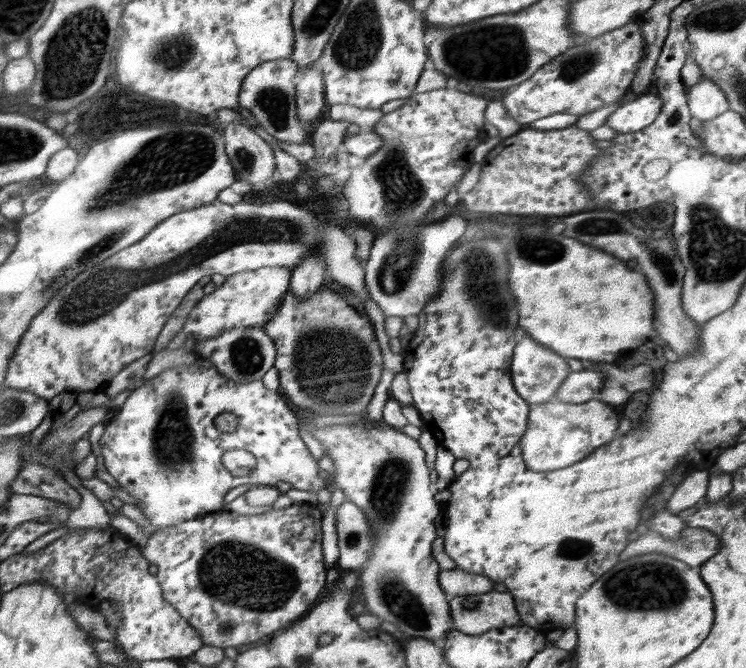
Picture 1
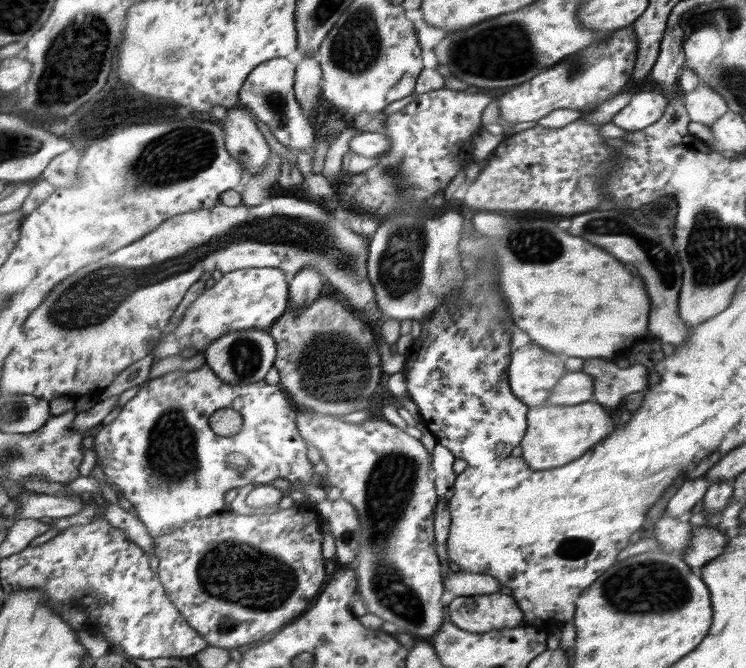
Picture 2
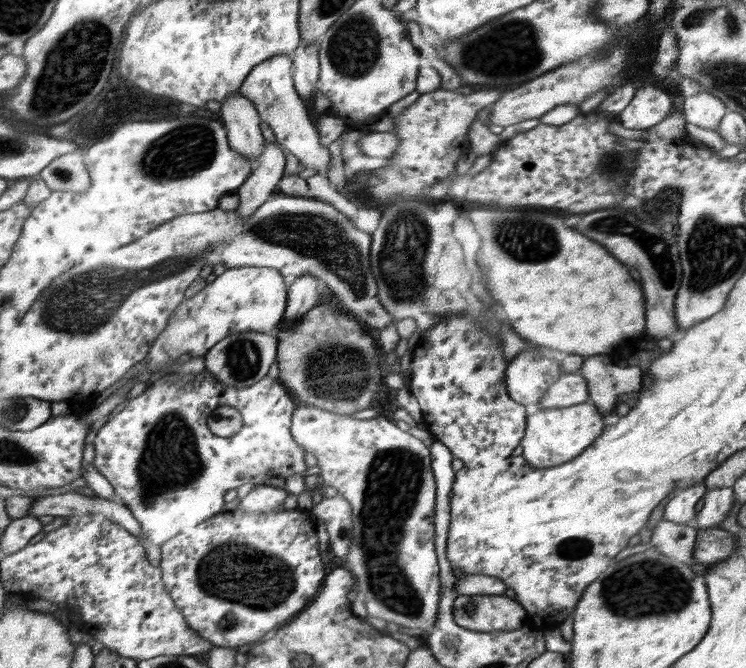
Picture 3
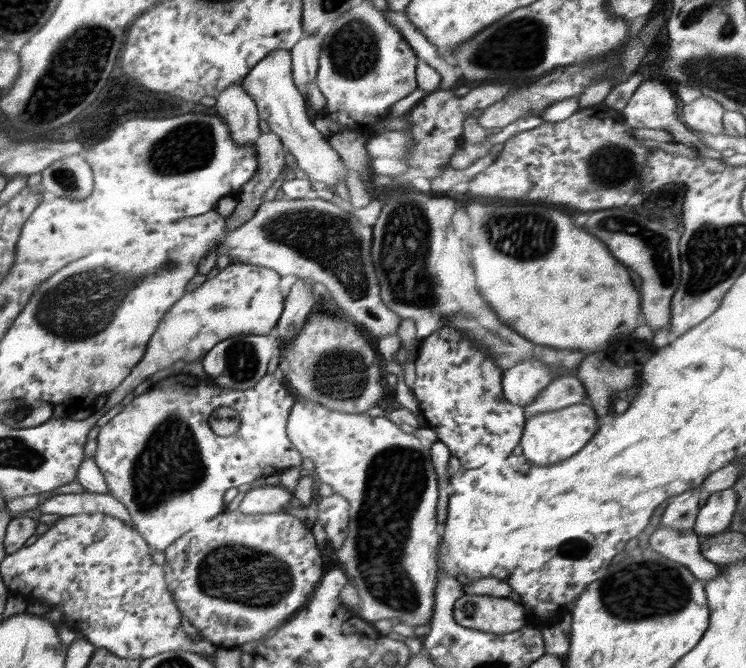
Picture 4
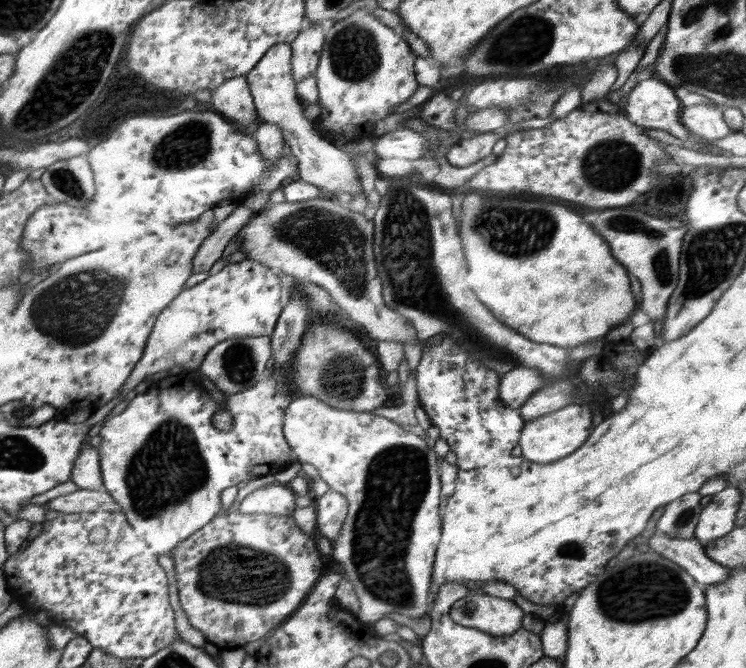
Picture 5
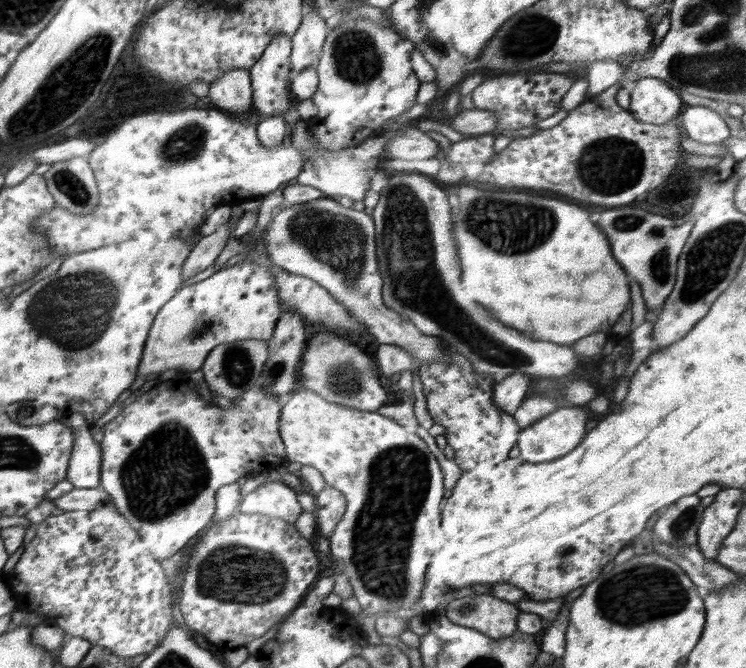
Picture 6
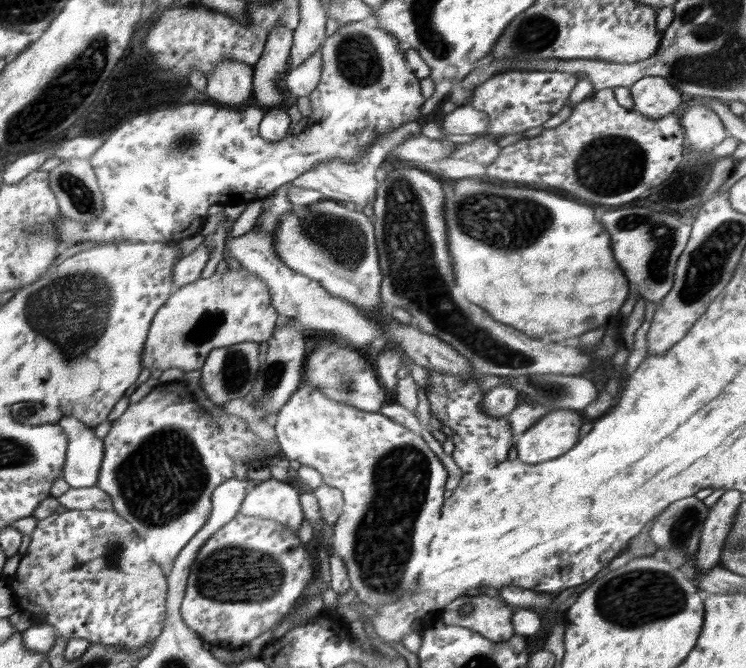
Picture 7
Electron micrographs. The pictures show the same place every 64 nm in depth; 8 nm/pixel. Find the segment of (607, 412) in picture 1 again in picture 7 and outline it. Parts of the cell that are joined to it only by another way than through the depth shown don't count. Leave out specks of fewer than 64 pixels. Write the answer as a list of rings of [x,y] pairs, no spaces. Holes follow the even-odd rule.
[[[560,409],[546,413],[536,424],[516,437],[518,460],[538,464],[559,458],[579,441],[582,420],[575,410]]]

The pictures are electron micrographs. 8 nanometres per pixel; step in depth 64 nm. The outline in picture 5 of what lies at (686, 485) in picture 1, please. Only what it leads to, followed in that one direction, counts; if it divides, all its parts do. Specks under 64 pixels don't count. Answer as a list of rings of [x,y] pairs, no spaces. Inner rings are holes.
[[[686,493],[679,499],[664,506],[664,513],[658,519],[656,533],[671,537],[692,538],[703,507],[700,505],[701,494]]]

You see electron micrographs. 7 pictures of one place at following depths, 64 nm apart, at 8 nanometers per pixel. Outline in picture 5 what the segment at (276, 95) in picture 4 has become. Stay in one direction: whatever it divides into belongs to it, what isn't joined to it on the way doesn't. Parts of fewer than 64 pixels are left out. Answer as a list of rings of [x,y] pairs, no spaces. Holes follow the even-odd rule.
[[[279,42],[269,48],[256,66],[245,74],[245,77],[259,120],[277,124],[282,131],[283,141],[290,146],[292,155],[296,157],[299,180],[308,182],[318,189],[322,188],[332,195],[342,191],[354,196],[362,192],[362,184],[353,160],[356,155],[362,153],[374,154],[375,140],[364,138],[359,141],[359,146],[355,150],[344,152],[322,138],[315,121],[309,121],[304,117],[302,98],[297,93],[296,82],[291,73],[290,44]]]

